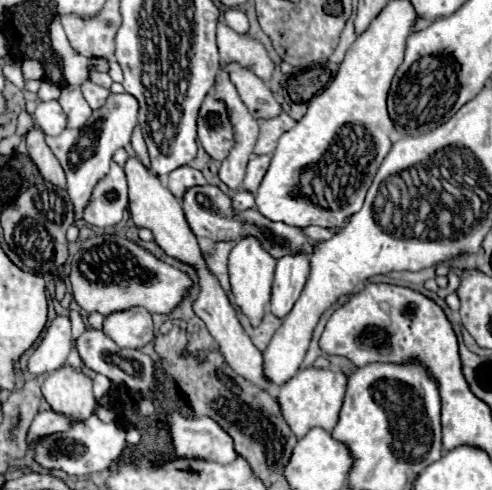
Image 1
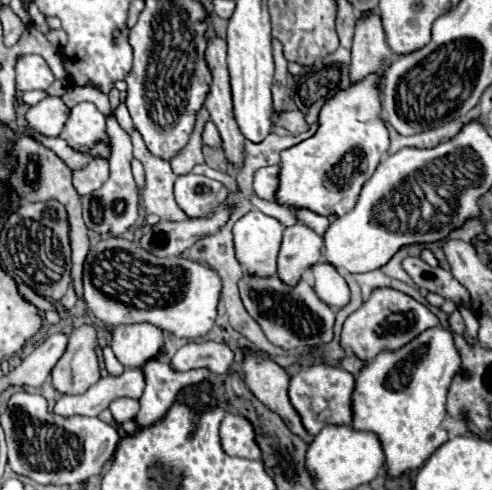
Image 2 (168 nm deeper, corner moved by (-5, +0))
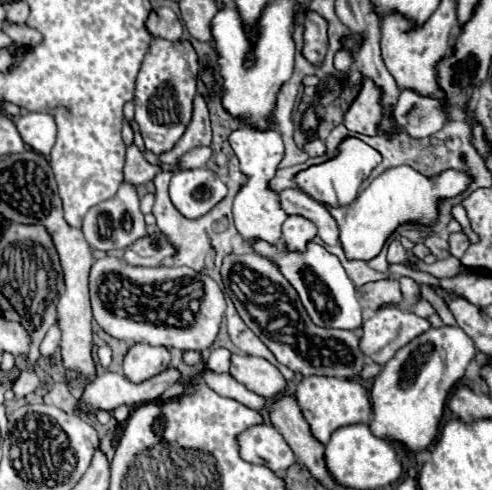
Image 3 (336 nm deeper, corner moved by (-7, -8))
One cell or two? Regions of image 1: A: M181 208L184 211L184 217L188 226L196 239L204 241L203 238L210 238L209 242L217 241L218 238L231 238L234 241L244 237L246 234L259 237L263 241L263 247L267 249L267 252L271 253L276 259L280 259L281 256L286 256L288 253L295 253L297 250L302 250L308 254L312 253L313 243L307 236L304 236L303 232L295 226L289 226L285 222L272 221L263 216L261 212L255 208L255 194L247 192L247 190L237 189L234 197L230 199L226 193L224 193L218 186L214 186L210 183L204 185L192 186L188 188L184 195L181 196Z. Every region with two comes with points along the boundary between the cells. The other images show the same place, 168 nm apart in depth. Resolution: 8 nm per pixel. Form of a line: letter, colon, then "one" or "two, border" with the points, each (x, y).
A: two, border (231, 199), (230, 206), (235, 211), (254, 207)

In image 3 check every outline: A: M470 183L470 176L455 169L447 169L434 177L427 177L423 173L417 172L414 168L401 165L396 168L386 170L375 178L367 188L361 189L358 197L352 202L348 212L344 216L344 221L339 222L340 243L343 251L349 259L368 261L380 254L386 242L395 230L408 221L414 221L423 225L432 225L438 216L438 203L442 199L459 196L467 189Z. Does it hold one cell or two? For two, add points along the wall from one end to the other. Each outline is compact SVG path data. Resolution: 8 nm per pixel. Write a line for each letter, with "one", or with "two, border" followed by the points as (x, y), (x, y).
A: one

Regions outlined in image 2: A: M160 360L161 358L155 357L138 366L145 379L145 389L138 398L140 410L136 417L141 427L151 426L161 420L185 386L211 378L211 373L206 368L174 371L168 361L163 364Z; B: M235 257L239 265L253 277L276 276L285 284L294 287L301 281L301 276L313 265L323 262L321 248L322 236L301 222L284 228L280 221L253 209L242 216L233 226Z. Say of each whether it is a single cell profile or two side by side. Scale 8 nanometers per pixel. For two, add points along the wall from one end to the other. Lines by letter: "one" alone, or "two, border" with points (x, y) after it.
A: one
B: two, border (284, 228), (277, 252), (278, 274)

